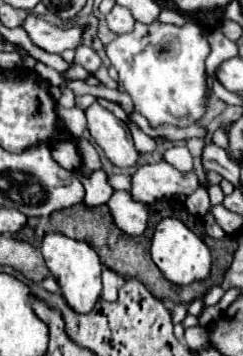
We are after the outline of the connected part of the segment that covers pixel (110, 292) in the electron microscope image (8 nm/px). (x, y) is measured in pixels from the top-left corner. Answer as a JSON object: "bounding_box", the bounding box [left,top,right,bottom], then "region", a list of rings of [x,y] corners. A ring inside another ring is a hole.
{"bounding_box":[101,267,125,301],"region":[[[103,267],[103,291],[101,291],[101,297],[105,301],[117,301],[117,291],[121,289],[123,283],[125,283],[125,279],[121,275],[117,275],[115,271]]]}

